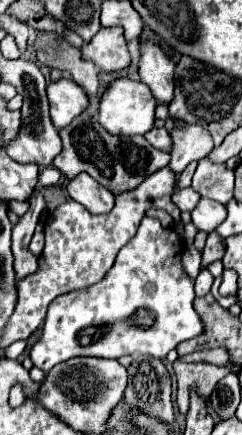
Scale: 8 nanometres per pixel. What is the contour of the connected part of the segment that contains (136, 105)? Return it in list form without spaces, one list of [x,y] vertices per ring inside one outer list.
[[[118,78],[102,94],[98,122],[114,136],[144,136],[154,128],[154,108],[154,96],[146,84],[130,78]]]

